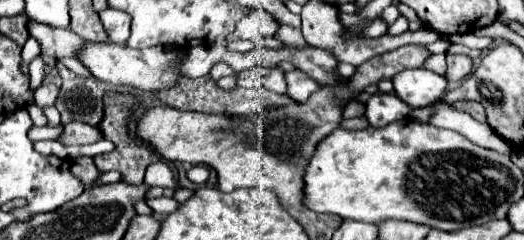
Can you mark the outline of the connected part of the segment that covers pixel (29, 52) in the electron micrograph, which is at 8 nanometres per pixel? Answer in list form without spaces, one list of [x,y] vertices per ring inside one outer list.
[[[31,36],[31,38],[27,38],[27,42],[23,44],[23,64],[21,64],[21,70],[27,74],[27,64],[39,54],[39,50],[41,50],[41,44]]]

